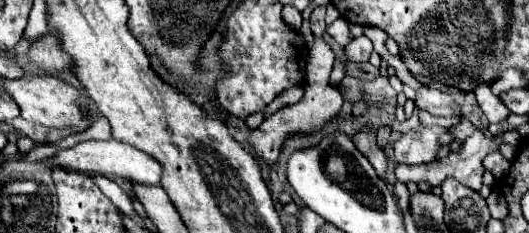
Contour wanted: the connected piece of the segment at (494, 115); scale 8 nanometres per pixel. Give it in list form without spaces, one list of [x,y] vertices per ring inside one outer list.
[[[481,83],[479,87],[475,87],[475,97],[477,97],[477,103],[481,107],[481,111],[487,115],[487,119],[491,123],[499,123],[503,119],[507,119],[509,115],[509,109],[505,107],[505,103],[501,101],[499,97],[495,97],[489,89],[489,85]]]

